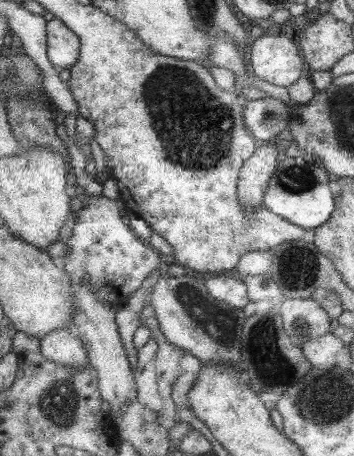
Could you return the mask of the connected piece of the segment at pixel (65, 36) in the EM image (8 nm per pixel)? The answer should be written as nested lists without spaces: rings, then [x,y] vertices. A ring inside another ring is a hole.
[[[58,17],[46,24],[46,58],[56,68],[69,68],[78,58],[78,37]]]

